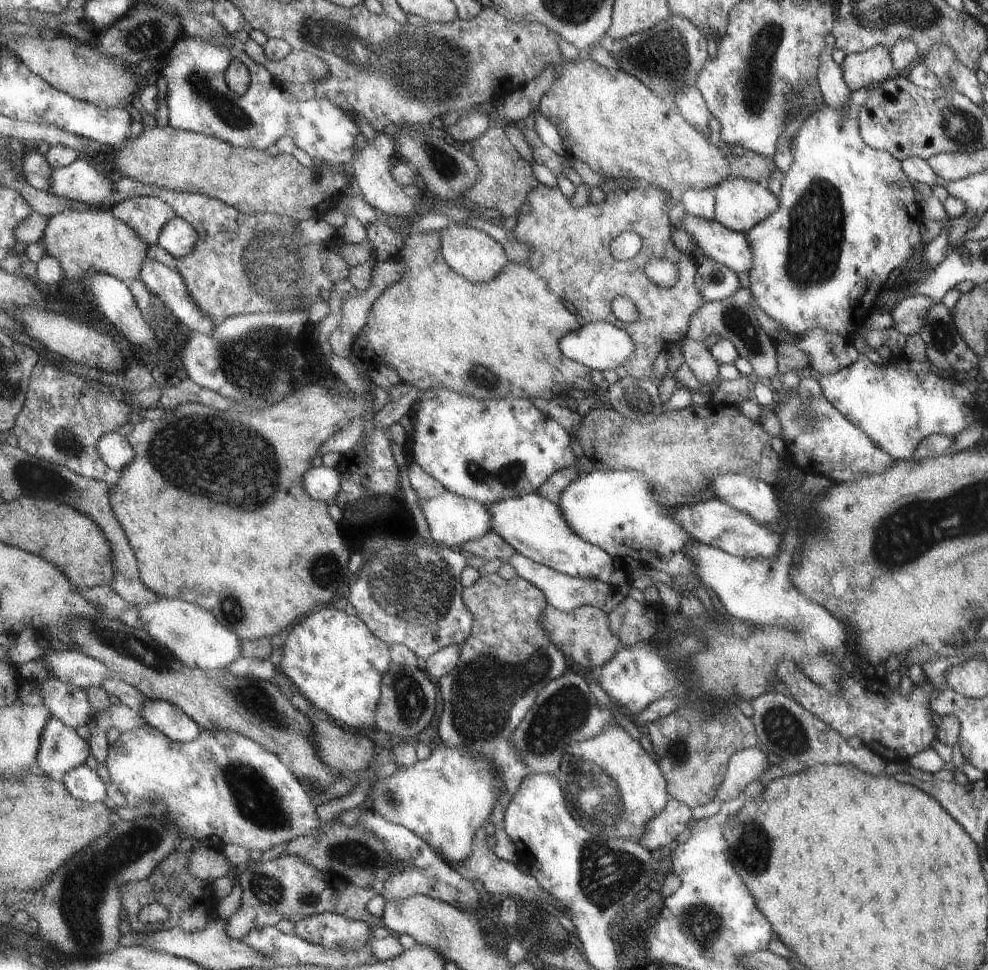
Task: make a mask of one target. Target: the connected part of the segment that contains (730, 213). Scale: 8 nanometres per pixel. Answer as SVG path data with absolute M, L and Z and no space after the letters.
M729 178L727 182L721 182L715 188L715 198L715 220L741 234L753 230L779 208L779 198L771 194L765 184L745 178Z

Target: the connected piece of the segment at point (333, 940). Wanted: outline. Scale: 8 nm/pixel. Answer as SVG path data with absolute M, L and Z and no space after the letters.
M325 912L295 922L293 934L329 950L359 952L373 938L373 928L367 922L353 920L343 914Z

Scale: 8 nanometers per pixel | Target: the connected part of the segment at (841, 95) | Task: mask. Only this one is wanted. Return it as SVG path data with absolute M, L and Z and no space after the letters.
M823 46L821 54L819 54L819 68L817 68L815 84L819 86L819 90L823 94L825 106L841 110L847 104L851 90L843 82L843 70L831 60L831 52L833 52L833 48Z

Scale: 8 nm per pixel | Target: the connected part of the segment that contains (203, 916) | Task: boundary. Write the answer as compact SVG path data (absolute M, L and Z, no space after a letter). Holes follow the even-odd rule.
M175 852L147 880L133 882L133 884L129 884L125 888L125 900L123 900L123 904L125 904L127 918L129 918L129 922L131 922L131 926L133 926L135 932L149 934L149 932L171 930L175 926L181 926L187 932L199 932L199 930L205 930L211 920L215 920L215 916L217 916L217 912L215 912L217 902L213 898L211 882L193 878L193 874L187 870L189 858L191 858L189 854ZM151 904L163 904L163 906L167 906L171 910L171 918L165 924L145 924L145 922L141 922L141 918L139 918L141 910L145 906L151 906Z

